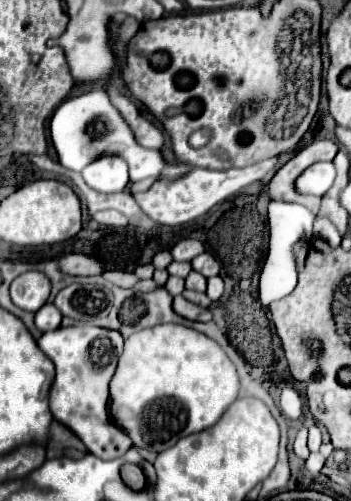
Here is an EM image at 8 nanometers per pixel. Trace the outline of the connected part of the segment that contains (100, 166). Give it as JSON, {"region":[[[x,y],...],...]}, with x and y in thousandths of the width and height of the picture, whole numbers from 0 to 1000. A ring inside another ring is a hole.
{"region":[[[288,313],[231,345],[242,365],[282,385],[339,385],[368,369],[362,325],[345,313]]]}

